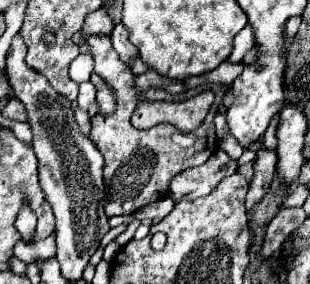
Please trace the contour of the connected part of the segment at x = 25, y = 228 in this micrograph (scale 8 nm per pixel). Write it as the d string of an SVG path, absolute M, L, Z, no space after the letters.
M24 206L22 212L18 214L16 228L24 236L24 240L28 240L28 236L34 232L34 228L36 228L36 216L34 216L34 212L28 206Z

